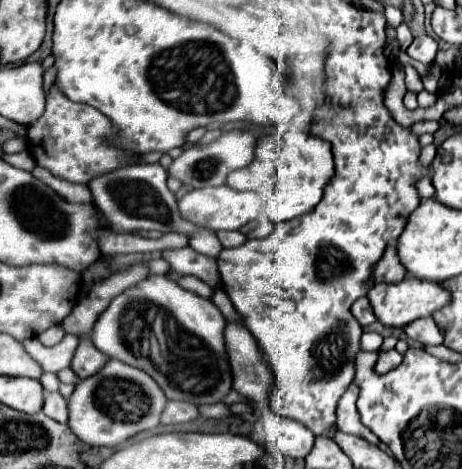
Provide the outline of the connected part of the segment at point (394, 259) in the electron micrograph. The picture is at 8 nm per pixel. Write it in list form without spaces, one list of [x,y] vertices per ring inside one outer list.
[[[390,242],[386,246],[386,252],[384,256],[378,260],[378,264],[374,266],[374,272],[372,272],[372,278],[374,278],[374,284],[380,284],[380,282],[388,282],[388,284],[394,284],[394,282],[400,282],[406,278],[406,270],[402,268],[402,264],[398,262],[398,254],[396,254],[396,244]]]

